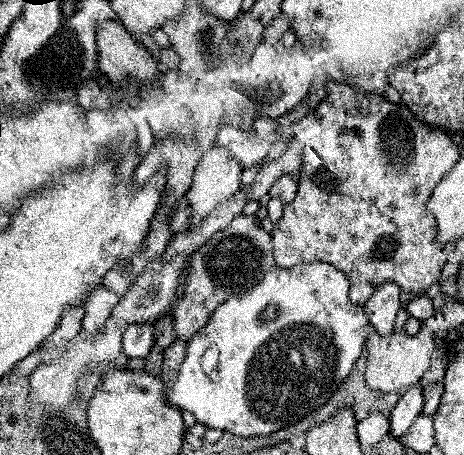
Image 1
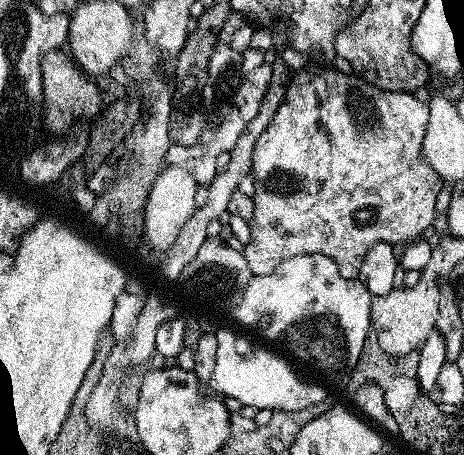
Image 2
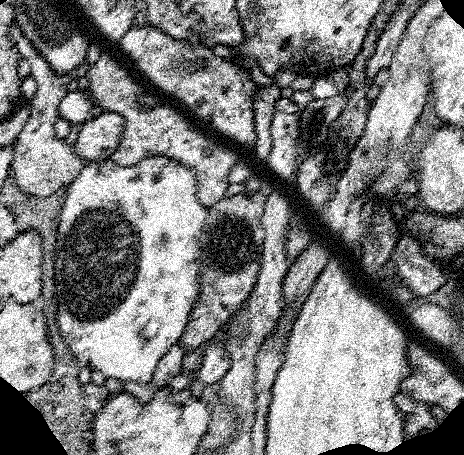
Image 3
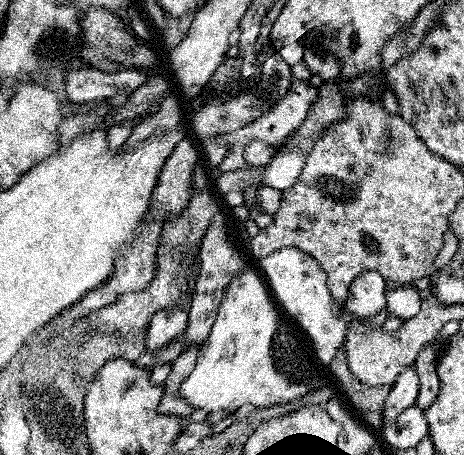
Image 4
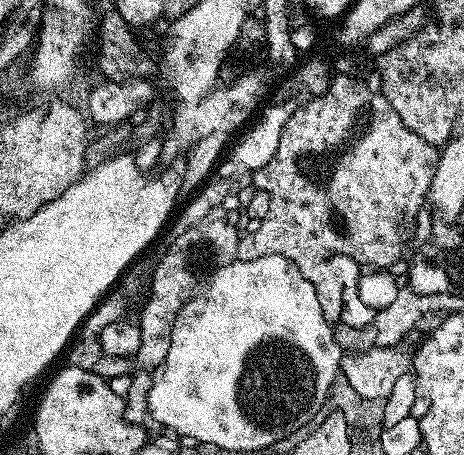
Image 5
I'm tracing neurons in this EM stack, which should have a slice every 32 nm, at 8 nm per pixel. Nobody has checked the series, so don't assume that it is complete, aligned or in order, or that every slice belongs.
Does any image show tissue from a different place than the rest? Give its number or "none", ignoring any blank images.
none

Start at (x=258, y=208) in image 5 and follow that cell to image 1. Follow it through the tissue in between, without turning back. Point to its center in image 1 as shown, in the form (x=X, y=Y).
(x=285, y=188)

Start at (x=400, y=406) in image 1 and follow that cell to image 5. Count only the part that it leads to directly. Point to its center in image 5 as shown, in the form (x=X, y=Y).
(x=399, y=407)

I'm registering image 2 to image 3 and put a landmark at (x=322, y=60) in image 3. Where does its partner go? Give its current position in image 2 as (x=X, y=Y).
(x=262, y=10)

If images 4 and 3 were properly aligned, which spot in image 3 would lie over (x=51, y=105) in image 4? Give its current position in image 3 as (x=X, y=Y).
(x=425, y=316)

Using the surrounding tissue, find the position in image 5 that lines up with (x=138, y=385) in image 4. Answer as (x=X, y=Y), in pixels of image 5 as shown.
(x=98, y=388)

